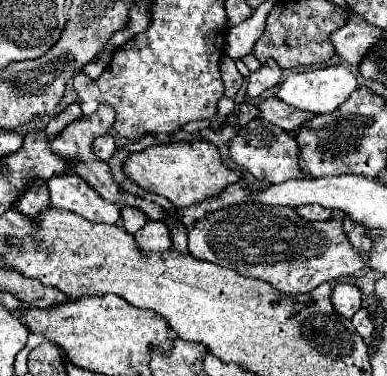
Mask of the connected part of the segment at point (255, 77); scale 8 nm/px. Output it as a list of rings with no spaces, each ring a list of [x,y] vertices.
[[[267,60],[257,72],[249,74],[249,86],[247,86],[247,94],[251,98],[257,98],[263,90],[279,84],[281,80],[281,68],[275,60]]]

